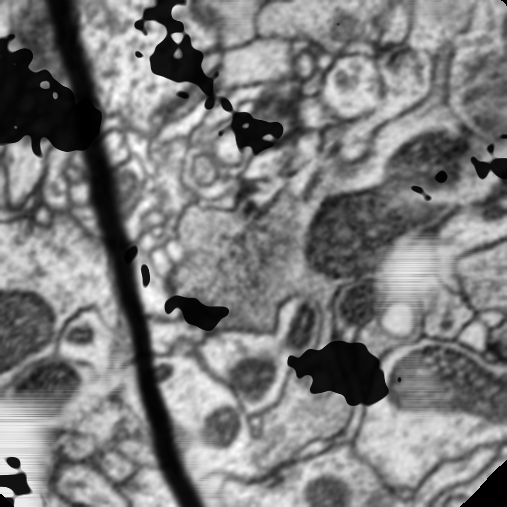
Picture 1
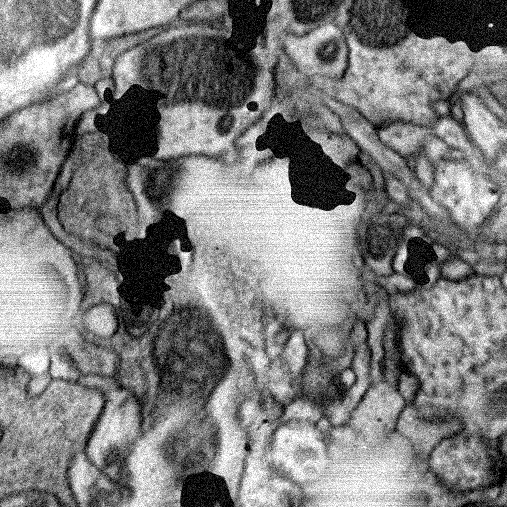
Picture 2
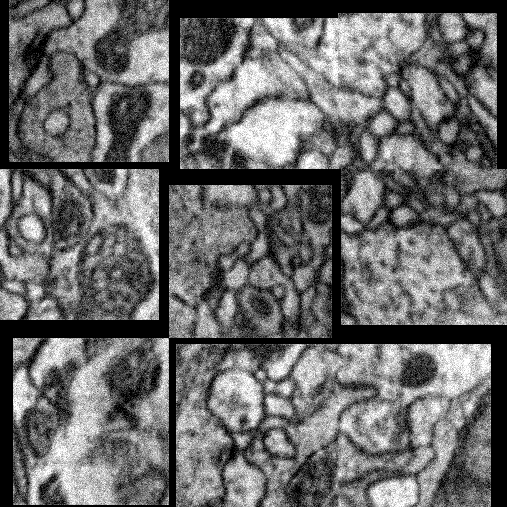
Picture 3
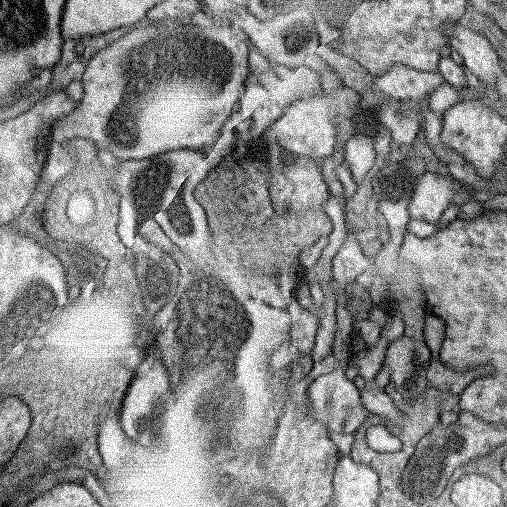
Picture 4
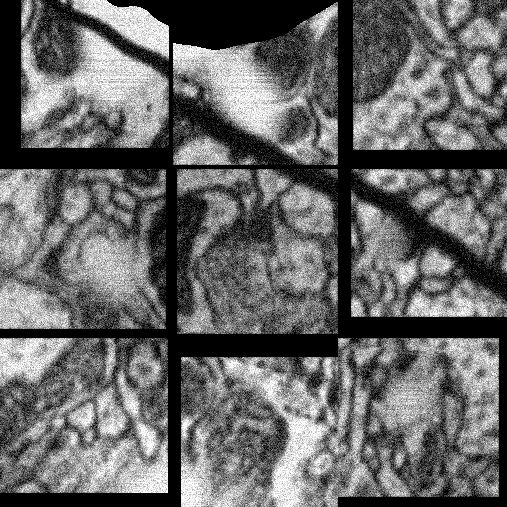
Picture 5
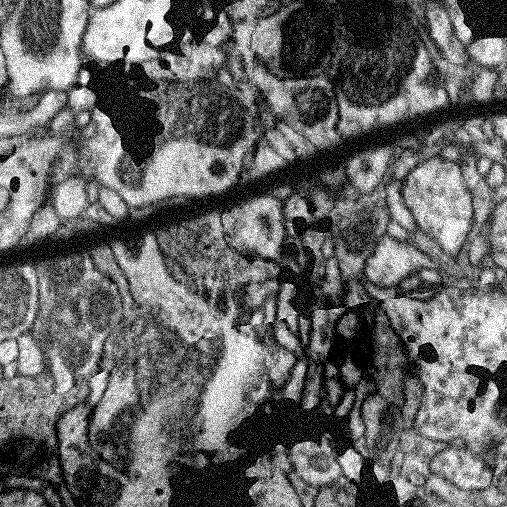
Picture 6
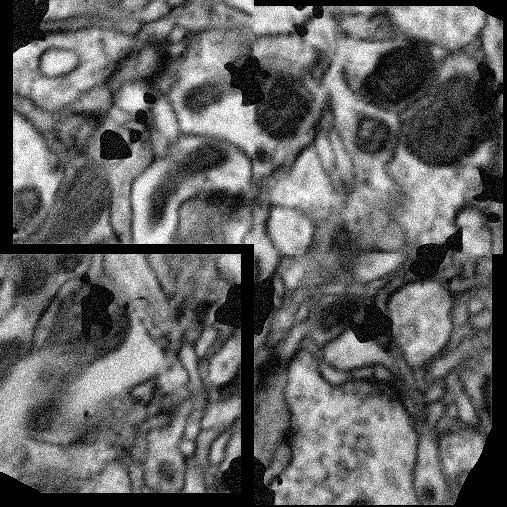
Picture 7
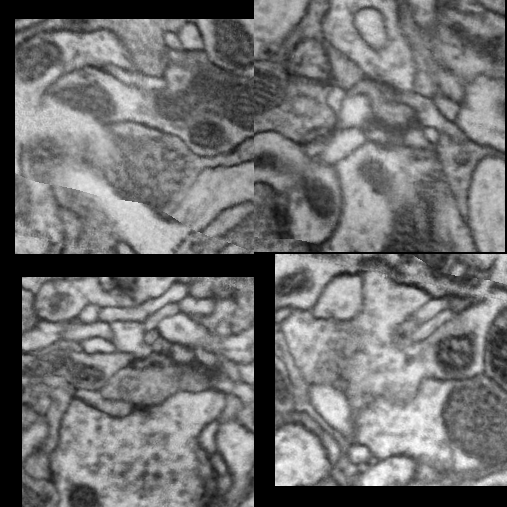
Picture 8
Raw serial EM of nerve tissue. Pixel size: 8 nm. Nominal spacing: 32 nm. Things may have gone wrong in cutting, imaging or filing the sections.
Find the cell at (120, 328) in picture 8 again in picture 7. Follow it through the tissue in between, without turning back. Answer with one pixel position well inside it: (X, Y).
(225, 414)

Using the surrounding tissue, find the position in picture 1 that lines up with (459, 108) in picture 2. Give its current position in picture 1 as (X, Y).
(27, 202)

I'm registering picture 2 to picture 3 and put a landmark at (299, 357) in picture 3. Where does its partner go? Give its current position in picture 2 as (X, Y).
(360, 401)

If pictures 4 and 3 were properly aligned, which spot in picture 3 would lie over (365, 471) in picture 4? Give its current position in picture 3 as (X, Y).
(256, 471)

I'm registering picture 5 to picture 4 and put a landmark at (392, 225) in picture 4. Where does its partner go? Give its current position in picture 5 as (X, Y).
(399, 284)

